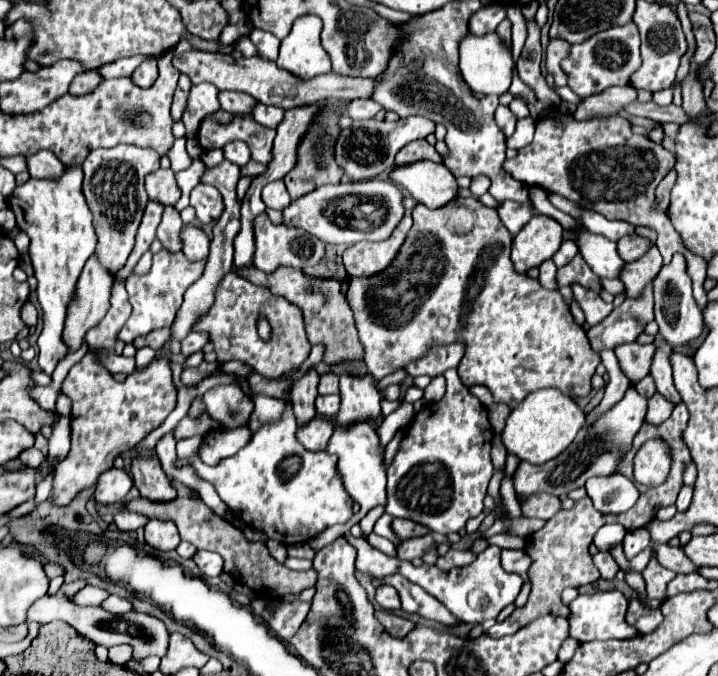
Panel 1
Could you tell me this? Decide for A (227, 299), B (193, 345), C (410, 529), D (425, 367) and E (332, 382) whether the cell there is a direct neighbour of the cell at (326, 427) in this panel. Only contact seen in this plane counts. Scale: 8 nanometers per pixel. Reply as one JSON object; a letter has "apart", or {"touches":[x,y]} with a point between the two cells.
{"A":"apart","B":"apart","C":"apart","D":"apart","E":"apart"}

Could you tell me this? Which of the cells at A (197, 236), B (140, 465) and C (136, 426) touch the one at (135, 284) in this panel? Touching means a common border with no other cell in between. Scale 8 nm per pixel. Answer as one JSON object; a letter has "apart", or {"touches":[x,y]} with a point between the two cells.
{"A":{"touches":[189,259]},"B":"apart","C":{"touches":[131,308]}}

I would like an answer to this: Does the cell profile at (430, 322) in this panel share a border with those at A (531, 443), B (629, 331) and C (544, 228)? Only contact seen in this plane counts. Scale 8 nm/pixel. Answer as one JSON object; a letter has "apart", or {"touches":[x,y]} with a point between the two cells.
{"A":{"touches":[545,388]},"B":{"touches":[589,343]},"C":{"touches":[512,260]}}

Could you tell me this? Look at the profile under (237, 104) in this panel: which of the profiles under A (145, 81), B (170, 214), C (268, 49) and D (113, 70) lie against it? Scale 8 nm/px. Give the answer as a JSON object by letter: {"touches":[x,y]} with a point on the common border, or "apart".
{"A":"apart","B":"apart","C":"apart","D":"apart"}

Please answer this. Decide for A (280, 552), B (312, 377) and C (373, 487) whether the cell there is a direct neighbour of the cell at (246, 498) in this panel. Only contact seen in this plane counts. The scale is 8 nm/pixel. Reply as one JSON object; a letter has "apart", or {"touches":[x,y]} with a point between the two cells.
{"A":{"touches":[278,542]},"B":{"touches":[293,413]},"C":{"touches":[339,475]}}

